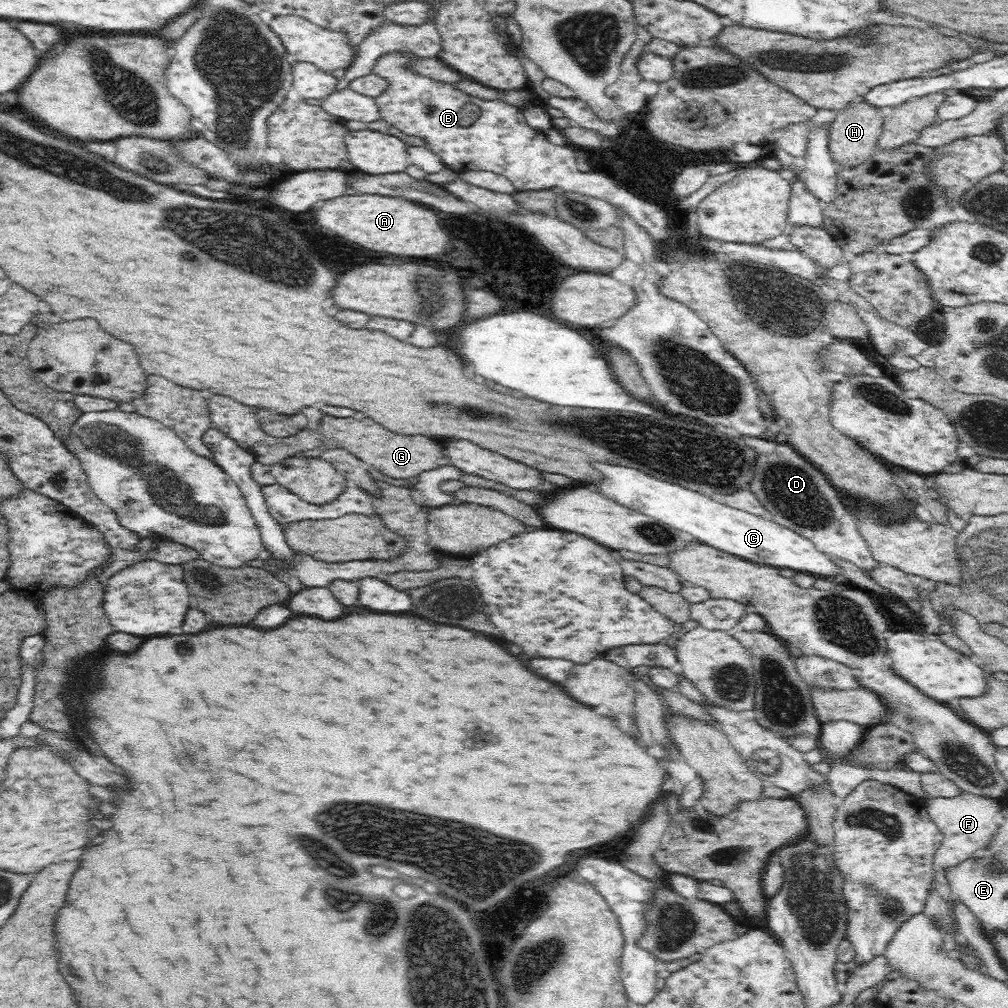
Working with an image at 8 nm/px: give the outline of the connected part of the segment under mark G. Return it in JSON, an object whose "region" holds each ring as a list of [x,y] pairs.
{"region":[[[331,416],[319,418],[315,429],[306,426],[292,436],[281,437],[279,443],[268,445],[265,454],[260,454],[255,459],[263,465],[271,466],[271,464],[278,463],[287,457],[295,456],[302,450],[319,448],[328,442],[336,442],[336,446],[352,453],[369,467],[380,470],[382,474],[386,474],[390,478],[398,478],[398,480],[415,477],[421,472],[436,469],[440,466],[440,460],[444,460],[444,456],[440,456],[440,446],[426,436],[418,436],[418,434],[406,436],[406,434],[395,433],[372,422],[372,419],[362,419],[362,422],[358,422],[353,417],[336,418]]]}

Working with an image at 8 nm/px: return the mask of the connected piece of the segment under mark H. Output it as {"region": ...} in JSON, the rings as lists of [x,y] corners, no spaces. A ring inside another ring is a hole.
{"region":[[[858,100],[854,106],[846,107],[842,111],[837,112],[836,121],[829,127],[828,152],[830,152],[832,160],[838,164],[838,167],[857,168],[876,152],[875,144],[880,132],[882,132],[882,122],[884,122],[882,117],[878,116],[878,109],[880,108],[874,108]]]}

